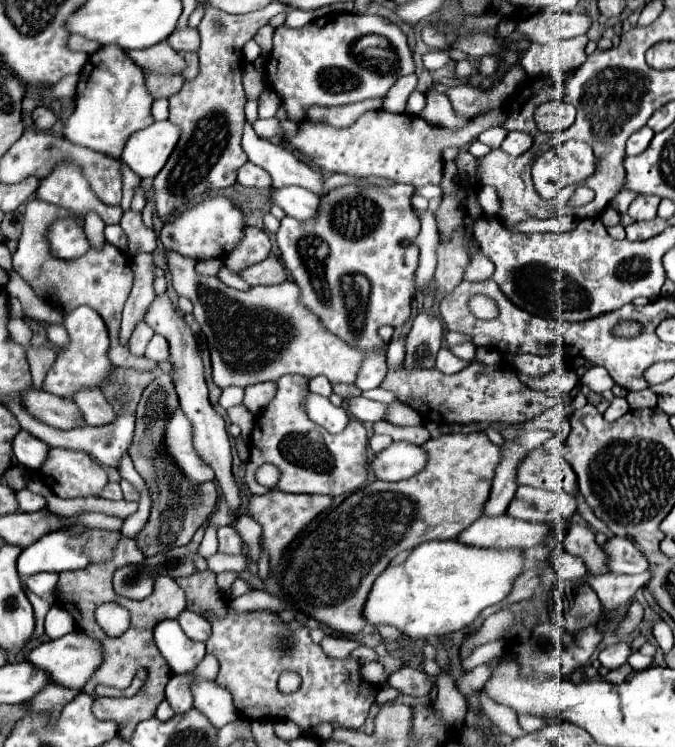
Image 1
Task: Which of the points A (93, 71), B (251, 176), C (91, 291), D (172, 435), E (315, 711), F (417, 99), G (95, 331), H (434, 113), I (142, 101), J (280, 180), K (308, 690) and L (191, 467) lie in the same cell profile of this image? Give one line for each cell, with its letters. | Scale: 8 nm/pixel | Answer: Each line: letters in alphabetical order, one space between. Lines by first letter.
A I
B
C
D L
E K
F
G
H
J

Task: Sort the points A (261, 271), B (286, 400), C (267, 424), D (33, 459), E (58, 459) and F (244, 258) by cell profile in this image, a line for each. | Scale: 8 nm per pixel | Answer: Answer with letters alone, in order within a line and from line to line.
A
B C
D
E
F

